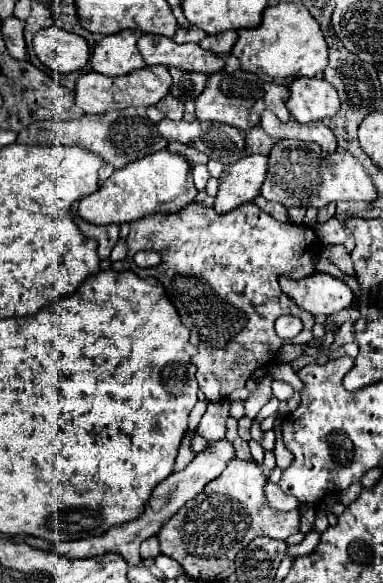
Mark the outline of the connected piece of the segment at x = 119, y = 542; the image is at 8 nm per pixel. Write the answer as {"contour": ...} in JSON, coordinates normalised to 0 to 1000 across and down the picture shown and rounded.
{"contour":[[[590,751],[580,755],[564,755],[564,758],[548,758],[475,810],[454,810],[444,813],[428,827],[418,827],[386,864],[381,864],[381,875],[376,882],[360,889],[360,892],[345,892],[345,895],[329,895],[319,902],[298,902],[287,906],[282,913],[272,913],[266,919],[251,919],[251,923],[219,923],[219,926],[193,926],[193,930],[151,930],[141,933],[131,943],[146,947],[151,954],[167,954],[178,961],[219,961],[219,957],[245,957],[245,954],[266,954],[277,947],[308,947],[324,954],[324,961],[334,964],[334,971],[355,971],[371,964],[366,950],[360,950],[360,940],[371,933],[371,926],[392,923],[392,919],[407,919],[413,916],[413,906],[423,906],[423,899],[454,882],[465,878],[465,871],[475,871],[491,858],[512,854],[533,834],[543,827],[554,827],[585,803],[590,796],[616,782],[616,772],[611,772],[611,762],[595,758]]]}

